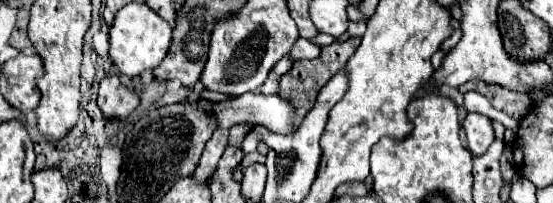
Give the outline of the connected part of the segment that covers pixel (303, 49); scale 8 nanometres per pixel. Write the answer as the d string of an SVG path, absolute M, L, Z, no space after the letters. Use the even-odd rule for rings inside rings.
M299 39L293 49L291 49L291 59L297 61L297 59L313 59L317 53L319 53L319 45L313 45L309 39Z

